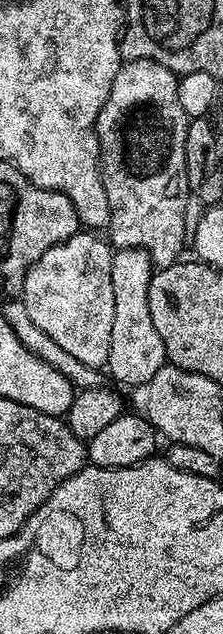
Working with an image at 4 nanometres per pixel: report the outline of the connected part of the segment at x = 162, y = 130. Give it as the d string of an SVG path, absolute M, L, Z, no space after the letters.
M150 59L122 62L119 73L115 73L111 93L97 118L101 180L109 206L108 242L117 249L141 247L149 254L157 269L178 262L182 258L181 250L187 247L185 214L191 192L187 181L185 142L190 118L187 113L183 113L183 105L179 105L177 80L178 76L171 69Z

